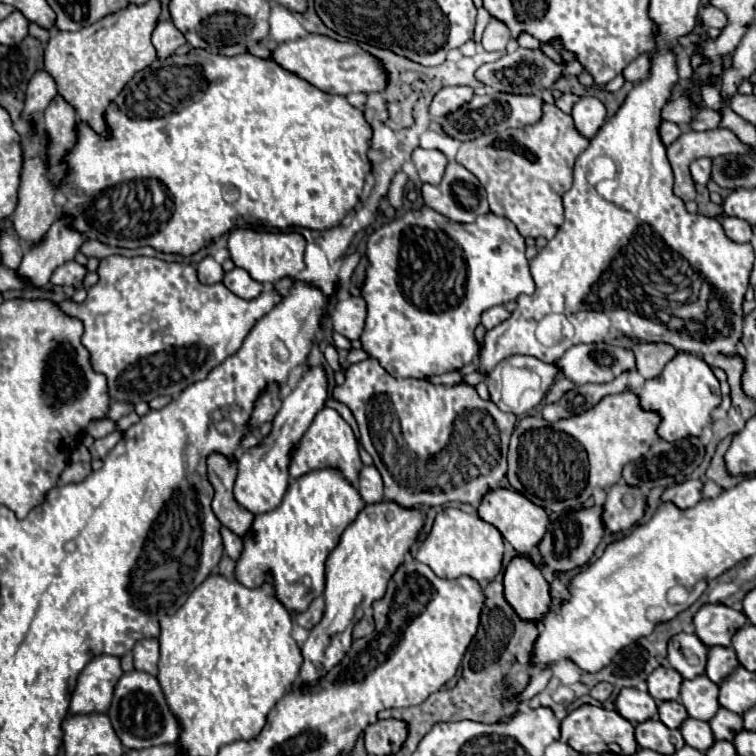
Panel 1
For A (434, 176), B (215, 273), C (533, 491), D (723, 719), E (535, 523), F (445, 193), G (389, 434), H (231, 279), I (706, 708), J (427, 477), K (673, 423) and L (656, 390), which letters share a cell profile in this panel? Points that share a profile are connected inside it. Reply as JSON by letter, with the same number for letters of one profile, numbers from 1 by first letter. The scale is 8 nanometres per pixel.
{"A":1,"B":2,"C":3,"D":4,"E":5,"F":6,"G":7,"H":8,"I":9,"J":7,"K":10,"L":10}

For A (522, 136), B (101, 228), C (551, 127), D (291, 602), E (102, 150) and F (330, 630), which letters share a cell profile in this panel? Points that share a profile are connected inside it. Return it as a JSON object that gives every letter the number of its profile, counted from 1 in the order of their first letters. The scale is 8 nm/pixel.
{"A":1,"B":2,"C":1,"D":3,"E":2,"F":4}

